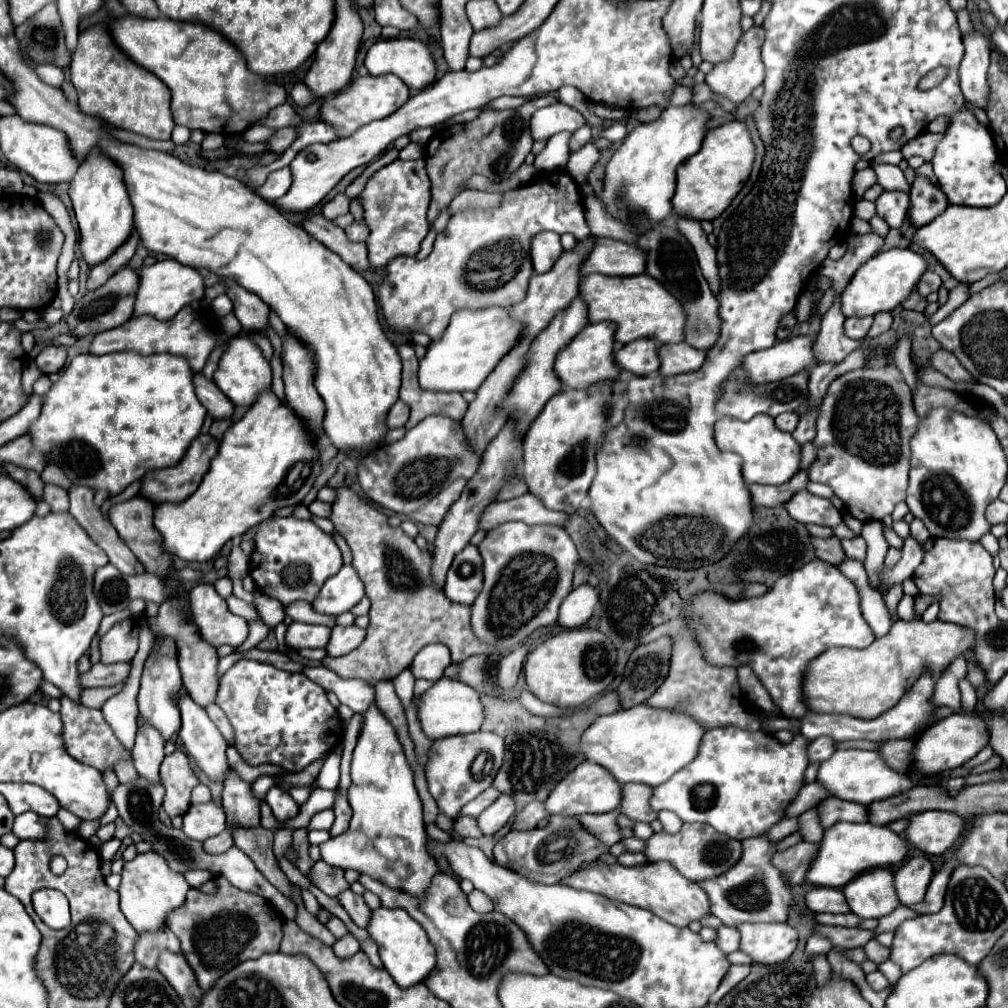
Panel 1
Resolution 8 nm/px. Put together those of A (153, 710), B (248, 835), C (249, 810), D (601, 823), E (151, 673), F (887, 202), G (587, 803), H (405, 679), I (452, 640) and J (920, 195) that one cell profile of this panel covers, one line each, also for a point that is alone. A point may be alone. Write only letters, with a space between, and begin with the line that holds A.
A E
B
C
D
F
G
H
I
J

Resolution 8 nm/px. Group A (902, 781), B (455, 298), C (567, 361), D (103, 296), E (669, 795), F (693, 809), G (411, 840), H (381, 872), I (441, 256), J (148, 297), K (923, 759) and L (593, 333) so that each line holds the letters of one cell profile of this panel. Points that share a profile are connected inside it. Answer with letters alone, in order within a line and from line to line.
A
B I
C L
D
E F
G H
J
K

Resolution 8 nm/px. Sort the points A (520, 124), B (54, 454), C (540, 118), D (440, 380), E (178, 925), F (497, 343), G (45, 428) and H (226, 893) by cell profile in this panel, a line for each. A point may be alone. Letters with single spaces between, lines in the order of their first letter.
A
B G
C
D F
E H

